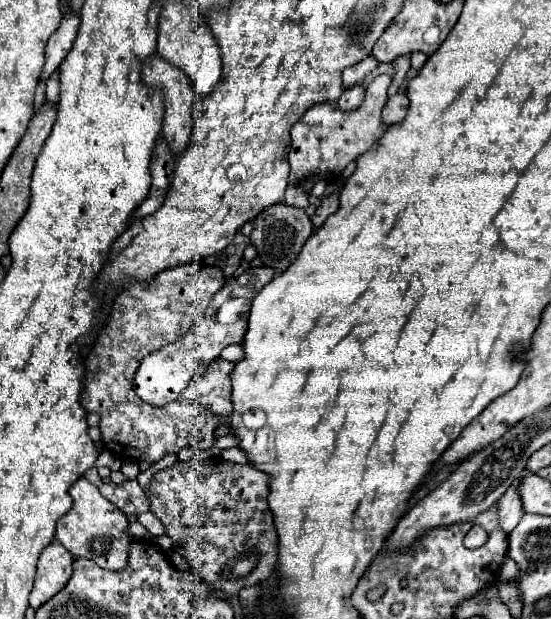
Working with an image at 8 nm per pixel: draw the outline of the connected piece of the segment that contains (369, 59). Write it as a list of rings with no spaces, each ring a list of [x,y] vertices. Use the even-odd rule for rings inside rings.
[[[369,55],[364,60],[355,64],[354,66],[346,68],[342,72],[342,80],[344,80],[344,88],[350,88],[362,81],[370,72],[372,72],[378,61],[372,56]]]

